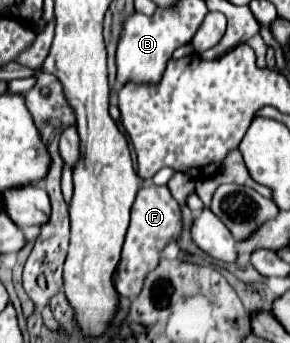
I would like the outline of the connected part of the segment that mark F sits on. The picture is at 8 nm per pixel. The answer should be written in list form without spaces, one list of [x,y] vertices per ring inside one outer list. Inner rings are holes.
[[[149,186],[139,190],[137,200],[133,204],[131,210],[131,224],[129,224],[129,232],[123,244],[123,252],[121,252],[121,262],[117,266],[113,284],[117,294],[131,298],[137,296],[137,292],[141,292],[141,280],[145,278],[145,272],[149,272],[149,268],[155,268],[157,260],[161,258],[163,248],[175,240],[181,234],[181,214],[179,214],[179,204],[173,200],[171,192],[167,186]]]

